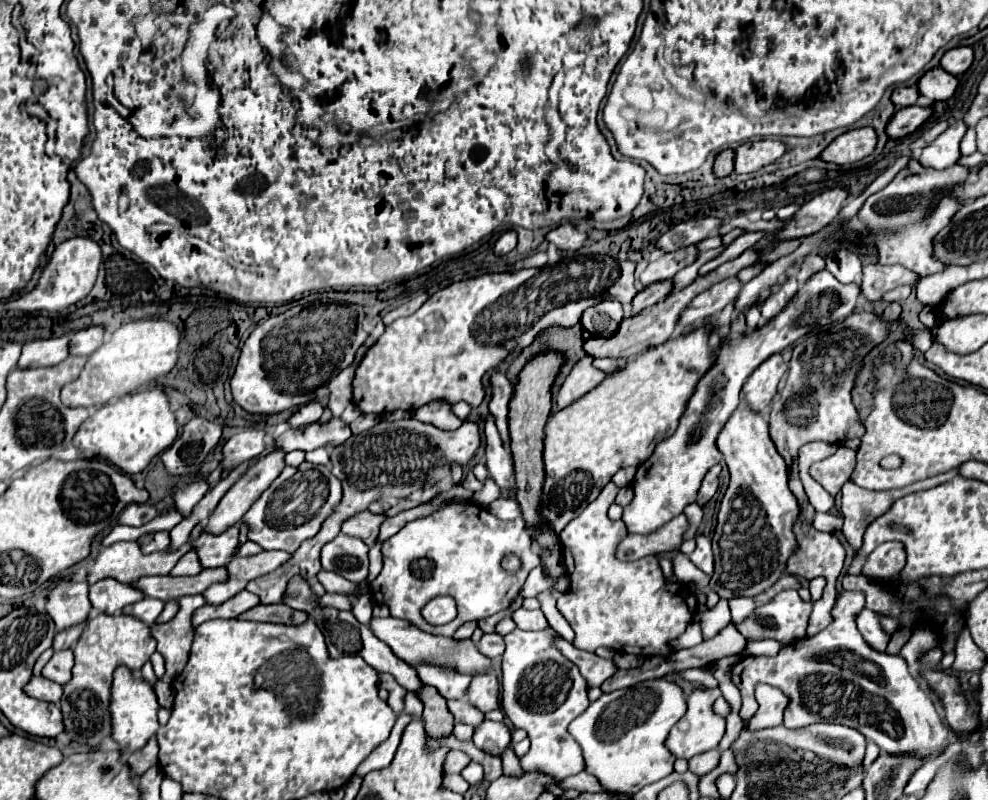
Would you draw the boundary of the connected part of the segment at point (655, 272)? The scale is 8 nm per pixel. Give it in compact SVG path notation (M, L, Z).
M683 246L679 250L673 250L673 252L667 252L663 254L659 260L655 262L649 262L647 268L641 272L639 280L643 286L649 286L651 282L661 282L661 280L669 280L673 278L681 268L689 266L695 262L697 258L697 246Z

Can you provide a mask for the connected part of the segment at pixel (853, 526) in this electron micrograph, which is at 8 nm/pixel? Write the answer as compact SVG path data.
M949 470L945 474L937 474L933 478L927 478L923 482L913 482L905 488L899 490L883 490L883 492L875 492L875 490L863 490L857 484L847 482L841 490L843 494L843 536L847 540L847 544L855 550L855 556L861 550L861 536L865 532L865 526L869 526L875 518L879 518L883 512L889 510L889 504L893 504L897 498L911 494L915 490L923 490L923 488L931 488L937 486L941 482L947 482L951 478L955 478L959 474L959 470Z

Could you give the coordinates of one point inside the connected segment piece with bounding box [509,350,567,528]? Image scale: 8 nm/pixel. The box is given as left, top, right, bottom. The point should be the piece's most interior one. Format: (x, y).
(529, 408)

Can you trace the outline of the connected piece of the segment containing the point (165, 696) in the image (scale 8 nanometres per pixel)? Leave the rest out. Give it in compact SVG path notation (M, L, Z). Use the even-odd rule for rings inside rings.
M158 680L154 685L154 691L161 707L172 709L175 698L175 691L170 684Z

